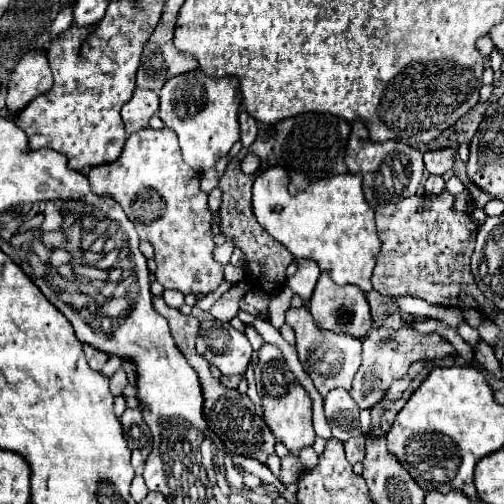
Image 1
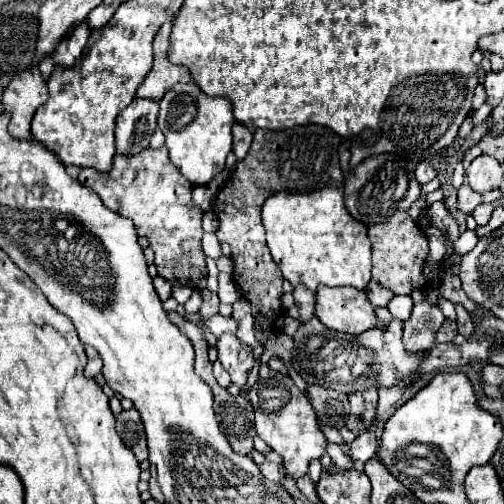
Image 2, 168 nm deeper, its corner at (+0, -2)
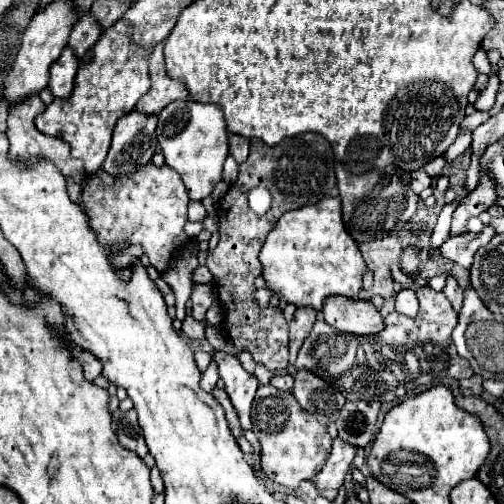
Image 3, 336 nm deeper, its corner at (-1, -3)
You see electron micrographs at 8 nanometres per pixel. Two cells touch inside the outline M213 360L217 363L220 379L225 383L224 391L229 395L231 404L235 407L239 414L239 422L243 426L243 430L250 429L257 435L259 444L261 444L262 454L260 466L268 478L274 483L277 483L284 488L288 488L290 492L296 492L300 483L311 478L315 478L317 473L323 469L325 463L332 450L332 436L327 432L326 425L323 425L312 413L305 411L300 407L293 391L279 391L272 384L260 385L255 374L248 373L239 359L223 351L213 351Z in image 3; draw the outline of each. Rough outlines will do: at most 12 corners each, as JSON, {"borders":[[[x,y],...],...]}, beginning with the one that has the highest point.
{"borders":[[[213,351],[224,391],[243,430],[253,430],[252,402],[260,387],[239,359]],[[260,385],[258,457],[296,492],[331,454],[332,436],[293,391]]]}

